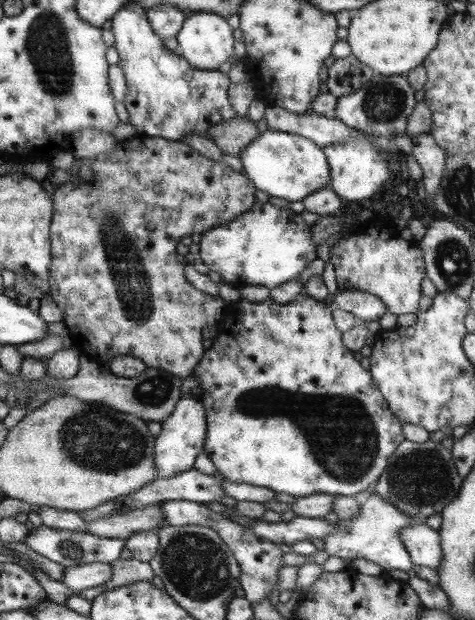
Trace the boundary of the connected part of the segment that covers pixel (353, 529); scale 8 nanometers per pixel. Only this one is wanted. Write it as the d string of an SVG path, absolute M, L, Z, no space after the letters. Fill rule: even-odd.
M369 492L368 499L360 506L358 515L349 520L339 520L339 526L329 536L325 536L323 551L329 557L341 557L343 561L367 559L381 565L385 570L399 569L411 573L414 562L399 538L399 531L407 525L407 519L410 517L404 511L379 495Z

